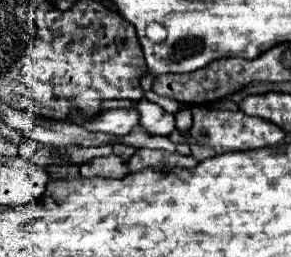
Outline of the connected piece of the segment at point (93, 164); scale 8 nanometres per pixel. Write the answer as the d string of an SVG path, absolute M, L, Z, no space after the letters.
M118 155L108 157L96 157L88 163L80 165L82 177L124 177L128 175L128 169L124 169L124 159Z

